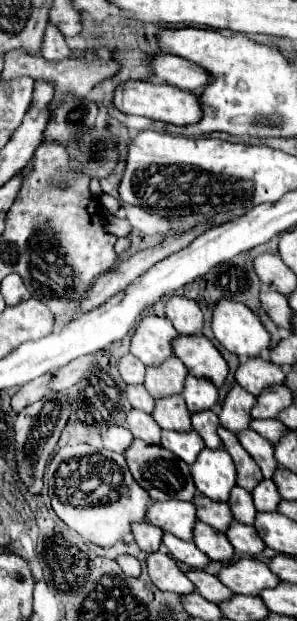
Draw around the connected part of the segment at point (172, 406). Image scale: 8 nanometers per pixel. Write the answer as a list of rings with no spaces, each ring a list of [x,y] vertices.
[[[168,395],[164,399],[156,399],[152,417],[162,429],[192,431],[190,411],[188,411],[188,407],[180,395]]]

